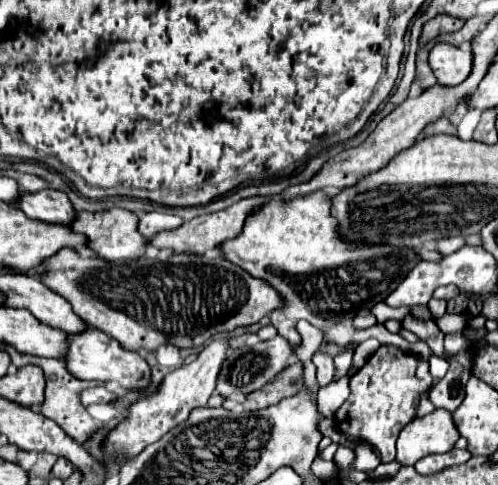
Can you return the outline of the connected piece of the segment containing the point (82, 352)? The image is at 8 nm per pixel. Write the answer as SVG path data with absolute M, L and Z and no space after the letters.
M87 327L81 333L67 335L67 355L65 367L77 379L95 379L95 381L117 381L125 391L145 389L149 383L149 365L147 361L133 351L127 351L113 337L105 335L99 329Z

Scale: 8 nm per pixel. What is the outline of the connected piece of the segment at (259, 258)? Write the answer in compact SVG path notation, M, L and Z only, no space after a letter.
M321 191L305 197L293 197L289 201L269 199L261 205L261 209L257 207L247 215L243 231L235 239L223 241L217 247L227 261L243 267L253 277L269 281L281 293L281 297L285 297L287 307L283 311L273 313L269 319L271 325L277 327L277 331L291 343L293 349L297 347L297 331L293 325L295 321L305 319L311 325L325 331L331 325L337 325L345 319L353 319L357 309L383 301L395 289L395 285L399 285L401 277L405 277L405 273L409 273L413 265L419 263L417 253L409 249L393 249L389 245L363 247L341 241L341 237L337 237L337 221L329 213L331 209L329 199L331 195Z

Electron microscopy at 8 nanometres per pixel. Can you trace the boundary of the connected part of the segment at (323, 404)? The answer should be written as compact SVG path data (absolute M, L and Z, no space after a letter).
M341 377L337 381L331 381L329 385L321 387L317 393L319 411L323 417L333 417L335 409L349 397L349 377Z

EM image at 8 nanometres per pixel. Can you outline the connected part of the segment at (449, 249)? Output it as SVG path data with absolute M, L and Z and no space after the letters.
M449 237L449 239L441 239L441 241L437 241L437 251L439 251L441 255L451 255L453 251L461 249L463 245L465 245L463 237Z

